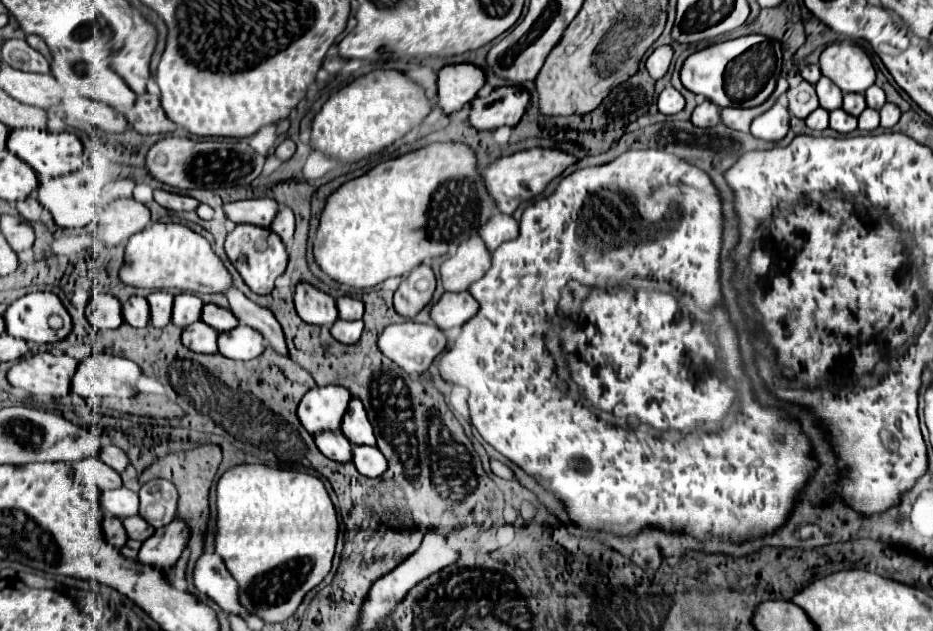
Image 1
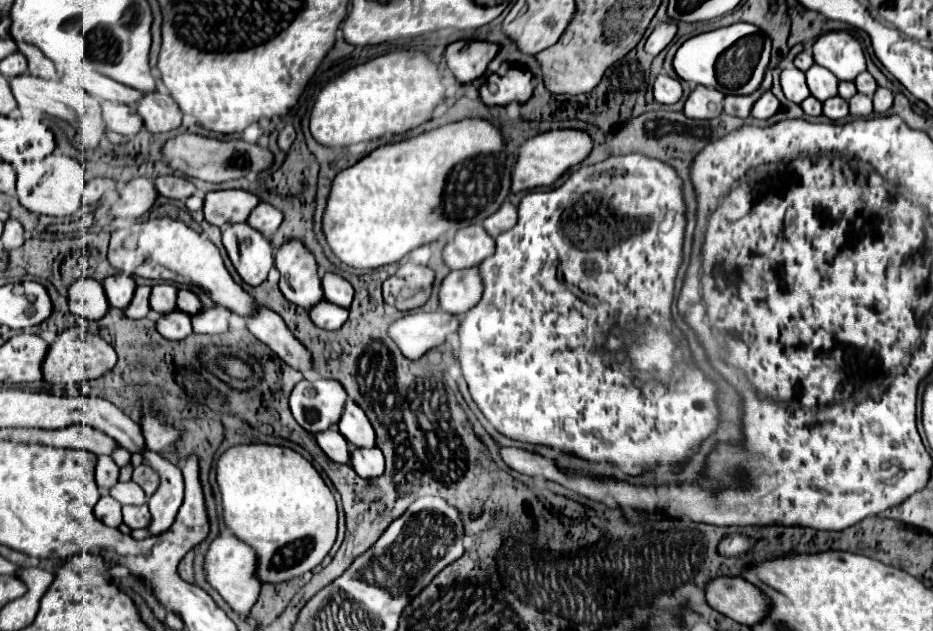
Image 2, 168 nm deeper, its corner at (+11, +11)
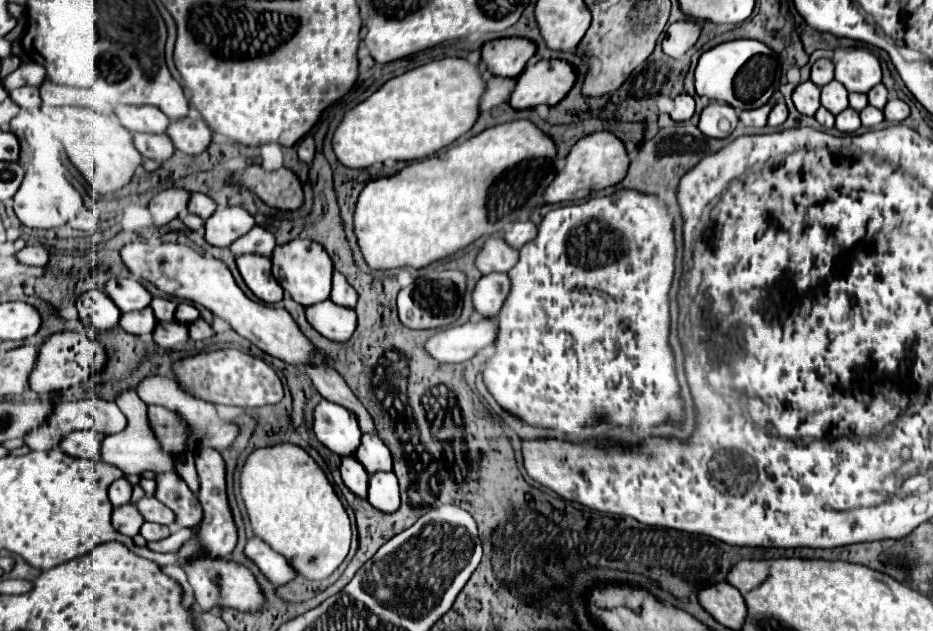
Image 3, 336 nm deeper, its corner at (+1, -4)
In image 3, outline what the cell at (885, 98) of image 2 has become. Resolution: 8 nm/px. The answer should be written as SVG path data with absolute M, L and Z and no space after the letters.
M892 98L892 100L888 100L888 104L884 106L884 118L888 120L888 122L902 122L904 118L908 118L908 114L910 114L910 108L908 108L908 104L906 102L902 102L902 100L898 100L898 98Z

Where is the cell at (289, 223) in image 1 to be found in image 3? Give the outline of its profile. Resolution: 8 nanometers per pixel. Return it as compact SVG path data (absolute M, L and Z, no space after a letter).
M254 226L242 240L236 240L230 250L234 256L238 254L262 254L262 256L272 256L276 248L276 238L272 232L268 232L262 226Z

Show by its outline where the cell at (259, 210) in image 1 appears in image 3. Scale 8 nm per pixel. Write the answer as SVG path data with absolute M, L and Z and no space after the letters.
M242 206L218 208L206 220L206 242L218 248L226 248L240 236L248 234L256 226L254 216Z

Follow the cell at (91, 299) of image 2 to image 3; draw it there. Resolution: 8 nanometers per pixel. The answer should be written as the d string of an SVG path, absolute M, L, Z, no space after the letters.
M88 290L76 300L78 316L82 322L92 324L94 330L110 330L118 324L120 312L116 304L100 290Z

